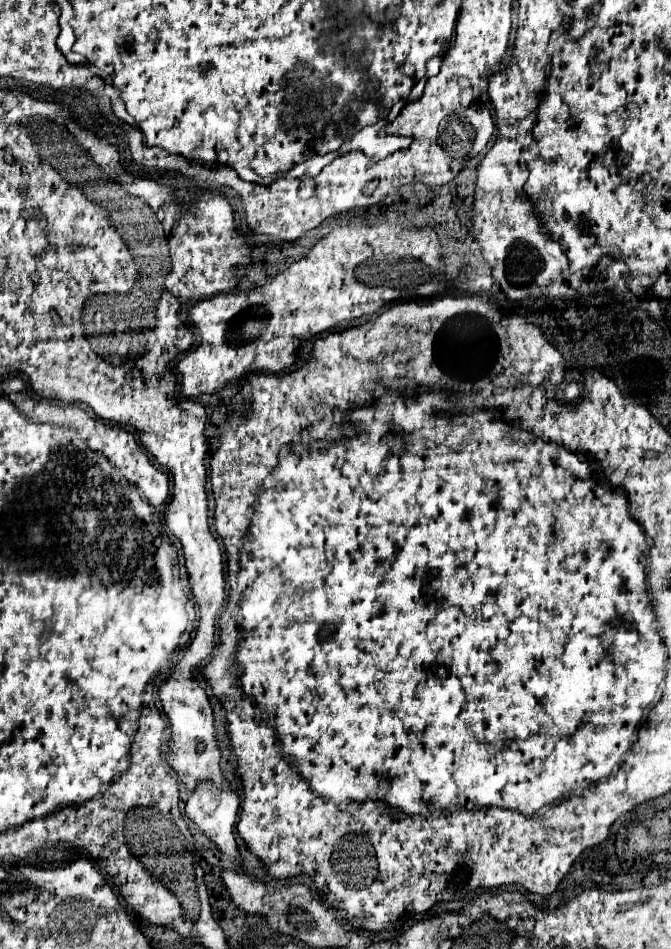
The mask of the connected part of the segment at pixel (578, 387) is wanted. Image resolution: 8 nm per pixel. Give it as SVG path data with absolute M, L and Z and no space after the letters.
M572 380L572 382L566 384L566 390L564 390L564 400L566 400L566 402L574 402L574 400L578 400L580 394L582 394L582 384L580 384L580 382Z

